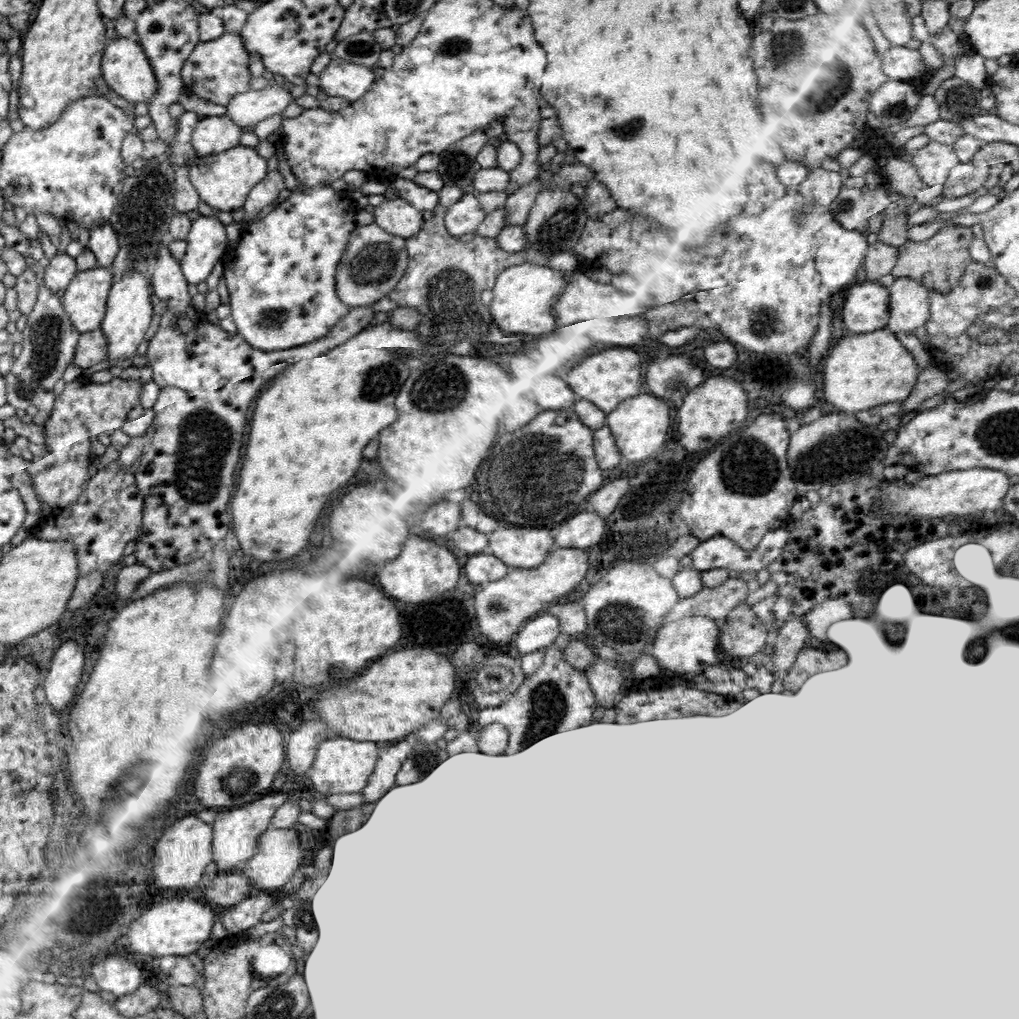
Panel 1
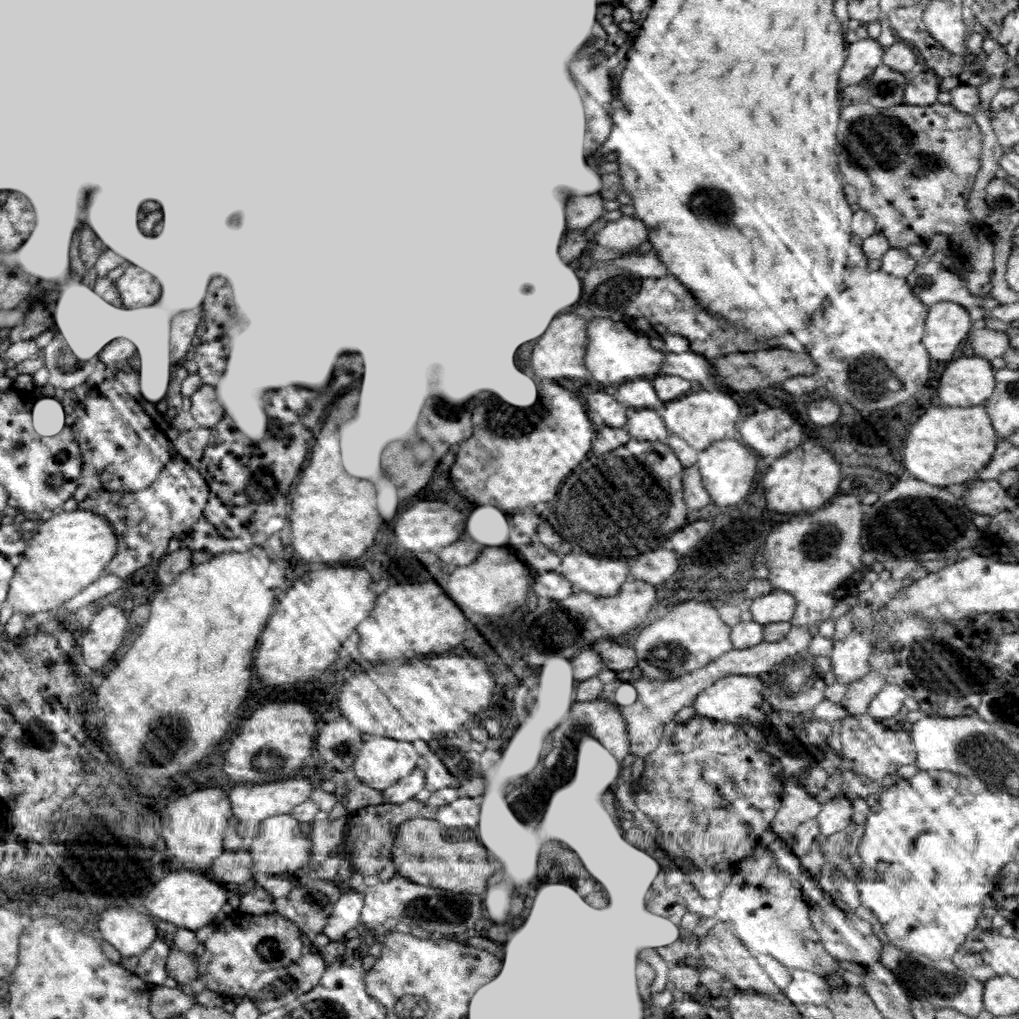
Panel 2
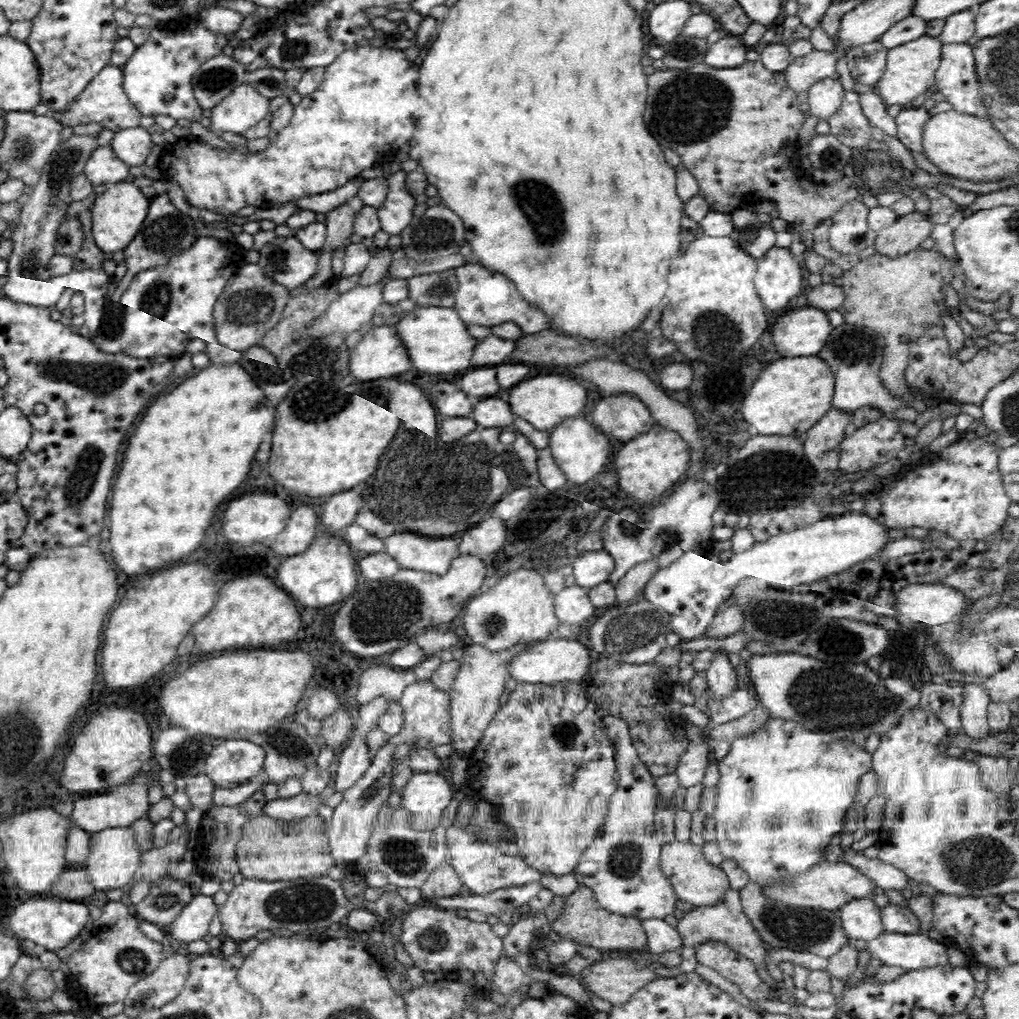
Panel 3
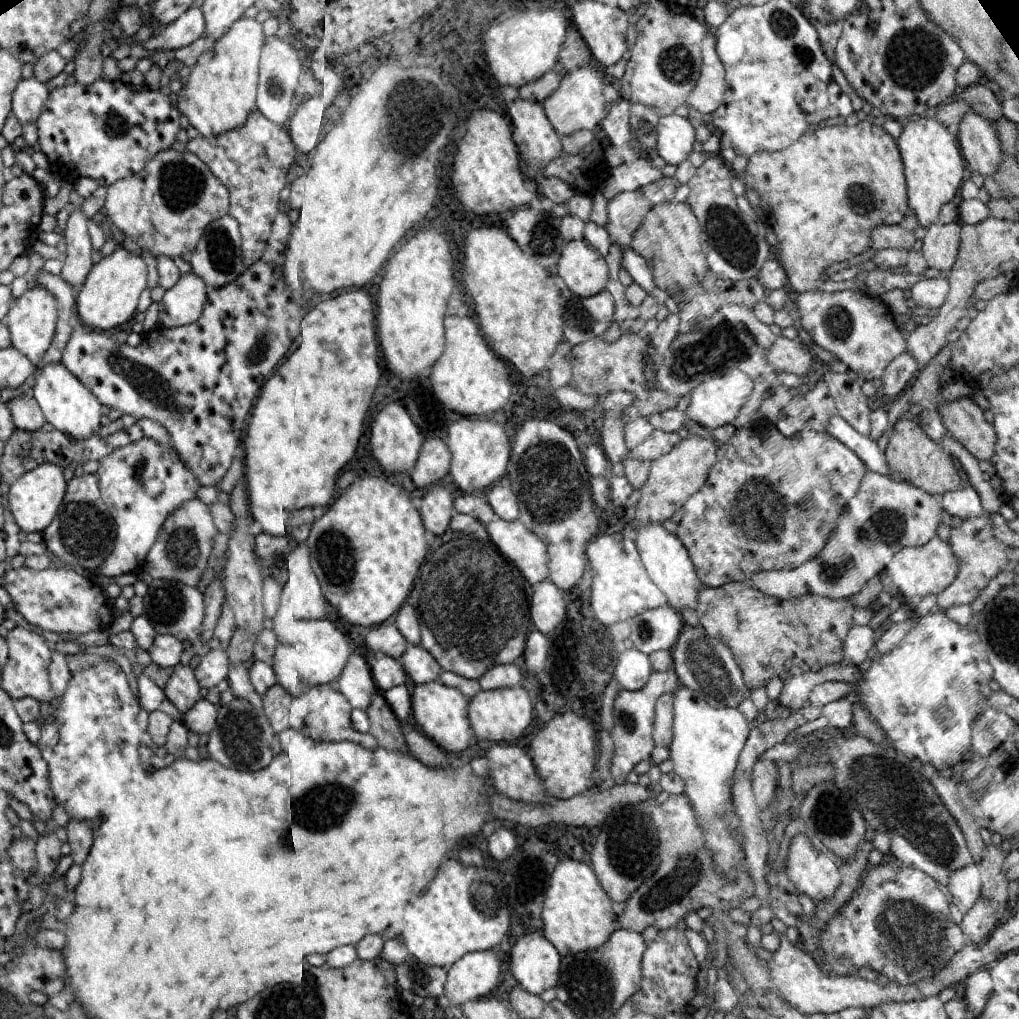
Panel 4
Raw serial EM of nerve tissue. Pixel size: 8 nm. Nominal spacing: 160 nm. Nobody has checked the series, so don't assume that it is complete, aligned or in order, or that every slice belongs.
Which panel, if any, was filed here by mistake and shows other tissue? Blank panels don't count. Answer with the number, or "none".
none

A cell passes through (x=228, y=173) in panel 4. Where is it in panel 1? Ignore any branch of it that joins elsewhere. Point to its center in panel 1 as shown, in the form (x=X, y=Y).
(x=108, y=516)

